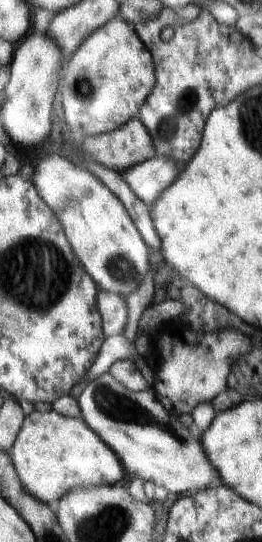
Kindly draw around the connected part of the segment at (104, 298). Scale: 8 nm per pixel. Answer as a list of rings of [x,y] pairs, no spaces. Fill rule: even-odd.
[[[98,291],[97,309],[100,311],[105,338],[122,335],[128,316],[126,298],[109,291]]]

